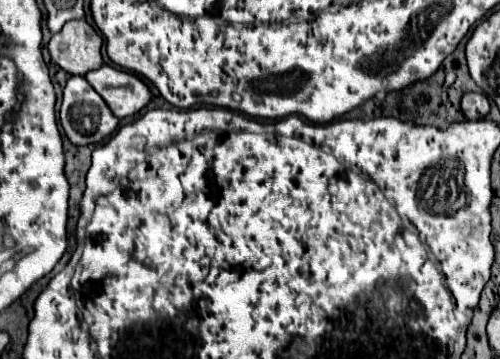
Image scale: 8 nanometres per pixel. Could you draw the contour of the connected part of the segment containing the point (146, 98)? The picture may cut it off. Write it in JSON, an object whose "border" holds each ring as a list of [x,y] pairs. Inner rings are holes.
{"border":[[[100,66],[84,78],[104,98],[116,118],[140,112],[152,98],[148,86],[136,74],[128,74],[112,66]]]}

